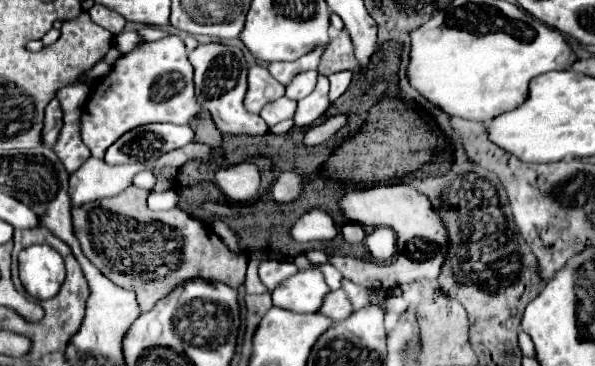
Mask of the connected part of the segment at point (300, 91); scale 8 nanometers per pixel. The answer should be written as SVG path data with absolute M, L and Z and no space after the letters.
M317 70L303 72L303 74L295 76L295 80L291 80L291 84L287 86L285 96L297 102L297 100L305 98L307 94L311 94L311 92L313 92L313 88L315 88L315 84L317 84Z

